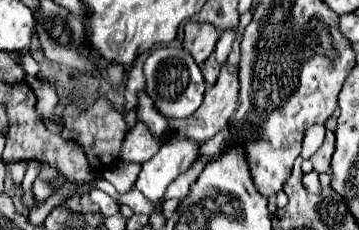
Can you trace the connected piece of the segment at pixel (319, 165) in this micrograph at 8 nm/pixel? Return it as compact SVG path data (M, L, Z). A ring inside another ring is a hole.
M327 130L327 136L325 136L325 142L323 146L311 156L311 162L313 162L313 170L317 174L321 172L327 172L329 170L329 164L331 164L331 156L333 156L333 150L335 150L335 134Z

